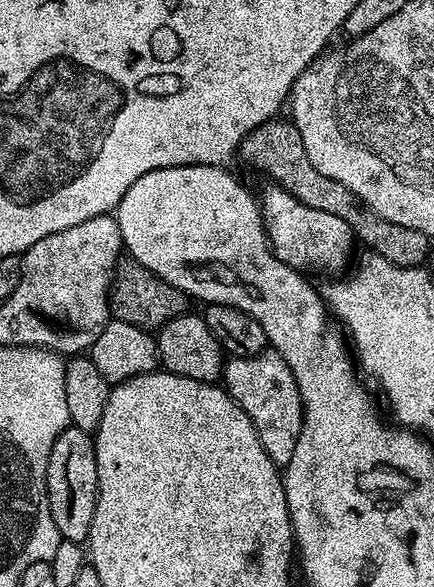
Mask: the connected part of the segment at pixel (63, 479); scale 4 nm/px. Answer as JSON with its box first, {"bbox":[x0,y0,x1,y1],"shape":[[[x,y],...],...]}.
{"bbox":[48,427,98,545],"shape":[[[67,427],[54,442],[48,459],[48,501],[54,526],[58,526],[61,540],[83,545],[90,534],[90,522],[94,518],[98,466],[93,437],[80,428]]]}

